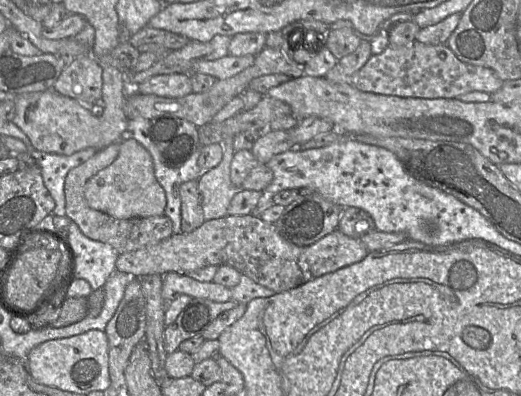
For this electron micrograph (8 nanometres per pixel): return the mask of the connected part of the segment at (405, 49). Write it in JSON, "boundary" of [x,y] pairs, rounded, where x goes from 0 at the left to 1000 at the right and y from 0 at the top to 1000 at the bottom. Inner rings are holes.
{"boundary":[[[798,101],[770,119],[743,116],[733,134],[714,139],[676,202],[676,215],[697,232],[814,250],[877,247],[910,230],[944,237],[965,210],[946,177],[883,154],[858,111],[823,114]]]}

